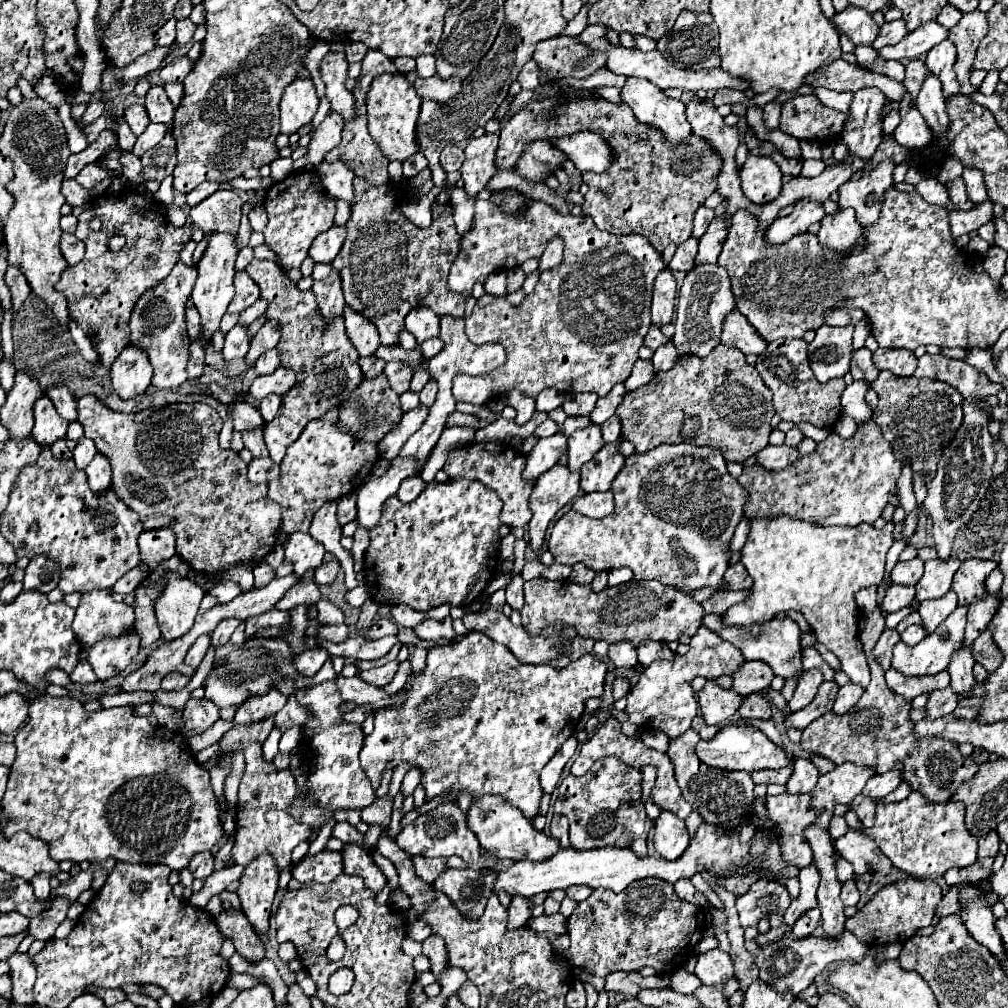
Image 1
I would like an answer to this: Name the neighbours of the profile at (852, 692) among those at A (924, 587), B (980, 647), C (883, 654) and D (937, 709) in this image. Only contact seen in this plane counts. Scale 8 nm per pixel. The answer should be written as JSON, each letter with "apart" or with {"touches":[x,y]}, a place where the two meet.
{"A":"apart","B":"apart","C":"apart","D":"apart"}

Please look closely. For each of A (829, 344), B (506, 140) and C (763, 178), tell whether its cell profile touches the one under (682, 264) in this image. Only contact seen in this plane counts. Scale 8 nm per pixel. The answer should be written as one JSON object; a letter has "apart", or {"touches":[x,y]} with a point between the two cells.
{"A":"apart","B":{"touches":[684,240]},"C":"apart"}

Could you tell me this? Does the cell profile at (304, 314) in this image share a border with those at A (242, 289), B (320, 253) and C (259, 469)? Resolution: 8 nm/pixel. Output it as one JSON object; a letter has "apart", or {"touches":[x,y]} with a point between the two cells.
{"A":{"touches":[253,282]},"B":"apart","C":{"touches":[273,461]}}

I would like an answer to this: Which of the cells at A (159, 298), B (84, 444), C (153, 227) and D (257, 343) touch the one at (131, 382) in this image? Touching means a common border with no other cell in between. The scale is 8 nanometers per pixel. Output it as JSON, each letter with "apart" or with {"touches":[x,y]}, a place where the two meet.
{"A":{"touches":[146,357]},"B":"apart","C":{"touches":[117,356]},"D":"apart"}

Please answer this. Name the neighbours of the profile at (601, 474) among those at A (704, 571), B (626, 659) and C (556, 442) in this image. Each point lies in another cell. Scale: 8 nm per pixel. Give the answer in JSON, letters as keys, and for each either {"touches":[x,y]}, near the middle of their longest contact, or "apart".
{"A":{"touches":[618,474]},"B":"apart","C":"apart"}

